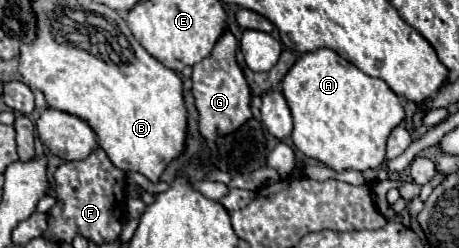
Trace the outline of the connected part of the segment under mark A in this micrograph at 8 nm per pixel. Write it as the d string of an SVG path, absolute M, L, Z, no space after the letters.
M326 47L298 57L298 61L292 65L282 81L282 93L294 117L292 141L296 149L300 149L306 157L326 163L326 167L334 171L366 171L380 167L386 161L386 139L390 131L404 121L404 107L398 95L386 85L386 81L362 73L356 65Z

